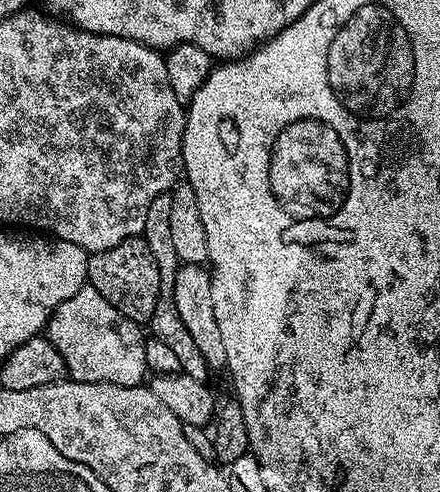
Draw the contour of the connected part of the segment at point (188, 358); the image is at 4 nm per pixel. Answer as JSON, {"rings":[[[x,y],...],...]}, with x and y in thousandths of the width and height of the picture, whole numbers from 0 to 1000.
{"rings":[[[380,390],[355,398],[336,421],[336,439],[327,447],[327,463],[320,482],[330,484],[355,537],[364,545],[364,602],[355,618],[355,634],[341,644],[339,669],[345,667],[348,685],[373,691],[382,707],[391,707],[400,726],[409,732],[414,758],[436,764],[445,772],[468,776],[473,746],[455,707],[445,703],[445,691],[436,691],[427,667],[418,667],[418,650],[409,650],[409,634],[400,634],[395,616],[395,563],[407,545],[407,528],[400,520],[400,502],[391,490],[391,392]]]}

